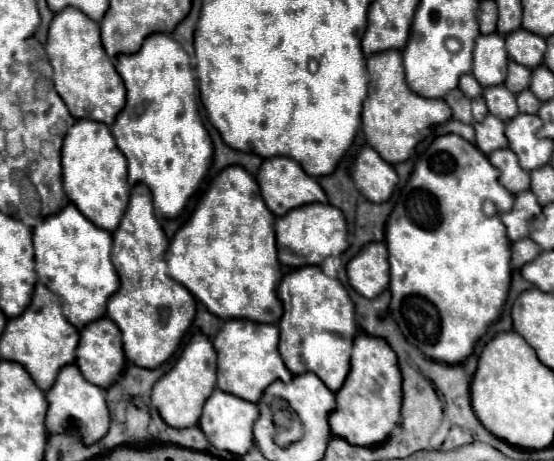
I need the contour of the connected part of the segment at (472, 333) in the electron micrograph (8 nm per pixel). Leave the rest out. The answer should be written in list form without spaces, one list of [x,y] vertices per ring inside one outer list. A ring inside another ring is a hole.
[[[440,135],[436,137],[428,151],[422,155],[422,159],[418,159],[406,187],[404,187],[404,207],[396,207],[390,217],[388,217],[388,225],[386,225],[386,245],[388,245],[388,253],[390,253],[390,293],[392,293],[392,303],[390,309],[394,313],[394,319],[398,321],[402,333],[406,335],[406,339],[416,345],[426,357],[440,361],[440,363],[448,363],[448,365],[458,365],[462,363],[472,351],[474,351],[474,343],[486,333],[488,325],[494,323],[500,317],[500,309],[508,297],[510,287],[510,277],[512,277],[512,269],[510,269],[510,239],[506,235],[506,227],[500,219],[502,213],[510,211],[510,207],[514,205],[514,195],[510,191],[506,191],[500,183],[498,183],[498,171],[492,167],[492,163],[488,161],[486,155],[482,155],[482,151],[476,149],[476,145],[472,145],[470,141],[462,139],[460,135]],[[492,203],[496,207],[494,215],[486,215],[484,213],[484,205]]]

